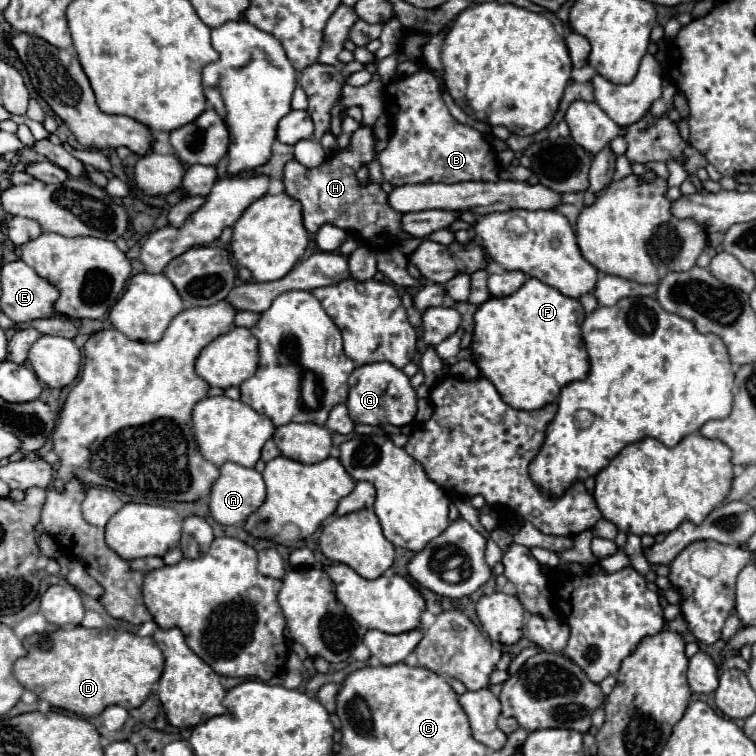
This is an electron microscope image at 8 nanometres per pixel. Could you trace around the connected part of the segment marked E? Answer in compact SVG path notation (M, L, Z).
M21 259L19 261L11 261L11 263L3 263L3 267L1 267L1 283L3 283L1 311L7 317L11 317L13 321L27 323L27 321L35 321L35 319L63 317L55 309L55 301L59 299L59 291L49 281L39 277L33 269L29 269L29 265L25 265Z

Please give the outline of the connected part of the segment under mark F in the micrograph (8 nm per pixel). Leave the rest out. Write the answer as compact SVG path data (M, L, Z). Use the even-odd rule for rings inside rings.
M527 279L525 285L513 295L495 299L491 297L479 305L475 313L475 333L473 333L473 361L481 369L495 389L501 393L503 401L513 409L533 411L553 403L561 389L573 381L581 381L589 375L589 355L581 341L581 323L585 321L585 311L579 299L565 297L551 285L539 279Z

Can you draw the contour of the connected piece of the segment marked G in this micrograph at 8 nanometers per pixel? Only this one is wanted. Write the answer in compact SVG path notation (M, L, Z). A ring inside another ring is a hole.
M369 363L357 367L349 377L349 417L355 423L381 425L389 423L395 427L405 427L415 419L417 395L409 383L409 377L391 363Z

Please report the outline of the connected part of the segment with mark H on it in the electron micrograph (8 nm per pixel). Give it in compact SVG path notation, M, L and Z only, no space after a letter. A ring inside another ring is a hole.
M361 125L353 133L349 147L327 157L323 165L315 169L307 169L295 159L285 165L285 171L287 171L285 193L301 201L303 223L307 231L317 233L321 225L331 223L349 233L355 233L365 245L373 245L375 249L389 247L393 245L393 241L399 241L399 239L413 239L409 233L403 231L401 227L403 215L389 205L389 195L381 189L381 185L371 179L367 179L367 183L363 185L357 179L357 171L363 165L369 165L375 157L377 157L377 151L375 151L373 129L367 125ZM345 211L347 211L347 217L343 215Z

